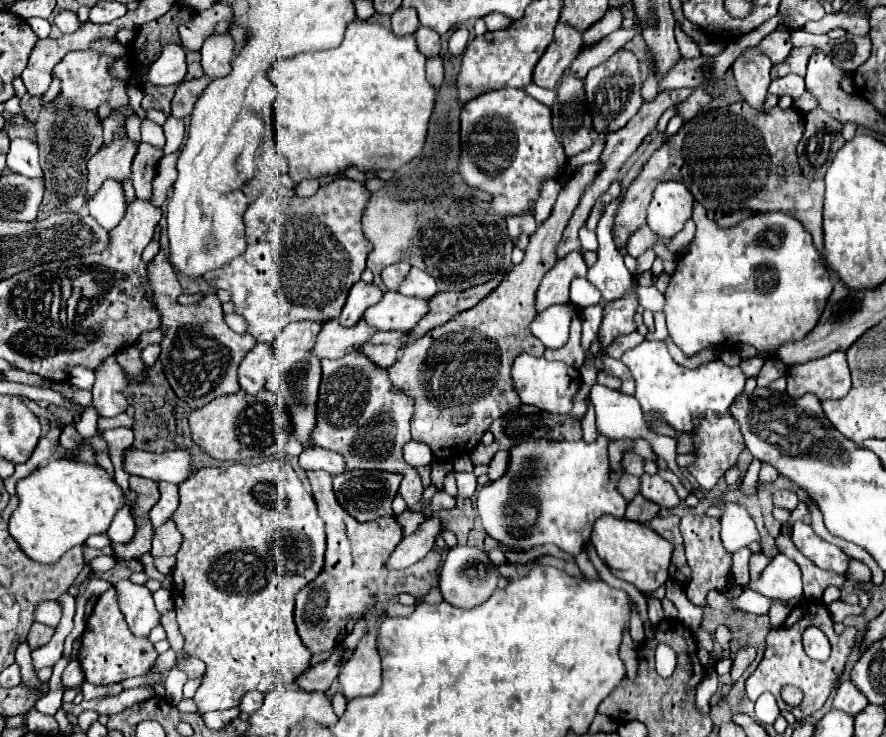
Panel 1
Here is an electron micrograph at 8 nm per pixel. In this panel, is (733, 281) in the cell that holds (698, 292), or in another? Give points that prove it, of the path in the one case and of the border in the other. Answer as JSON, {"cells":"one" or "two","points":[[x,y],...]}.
{"cells":"one","points":[[714,279]]}

